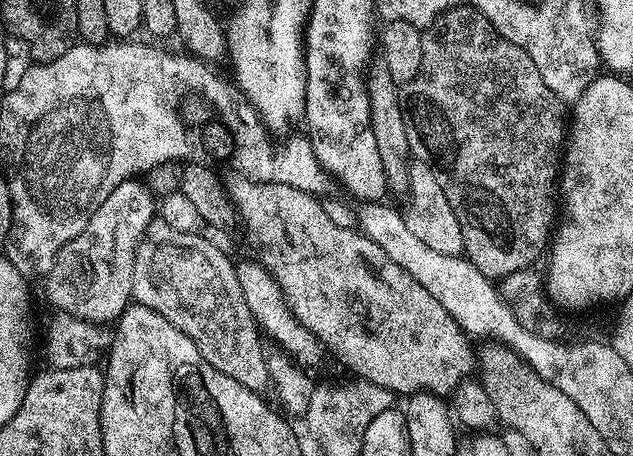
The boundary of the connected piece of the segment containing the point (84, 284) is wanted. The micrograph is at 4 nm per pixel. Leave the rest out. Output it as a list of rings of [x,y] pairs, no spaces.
[[[133,177],[122,181],[98,209],[90,217],[86,229],[74,237],[58,253],[54,261],[54,269],[46,277],[48,283],[48,299],[54,306],[60,307],[61,312],[69,315],[78,315],[89,319],[94,323],[105,324],[107,321],[114,321],[119,318],[126,308],[133,302],[132,286],[134,285],[134,257],[140,244],[140,238],[146,233],[150,221],[157,214],[158,203],[154,198],[151,188],[147,182],[138,181]]]

